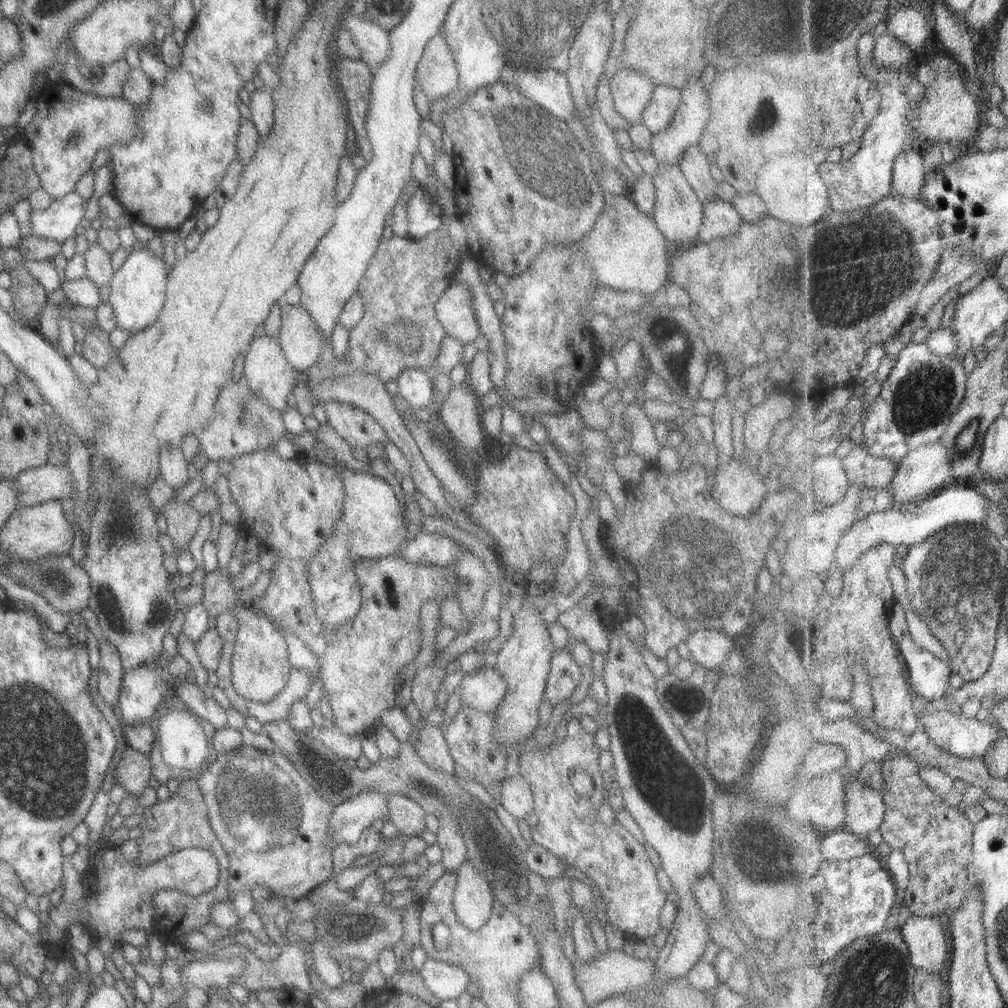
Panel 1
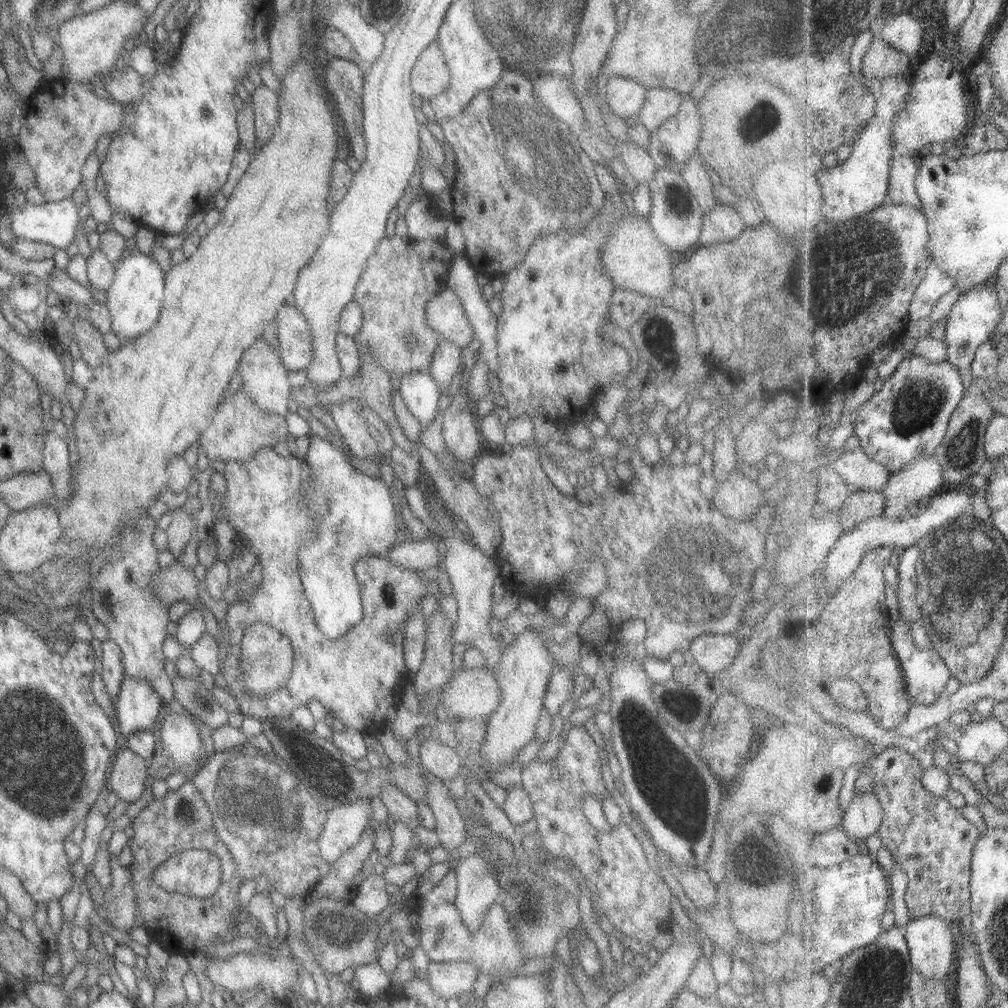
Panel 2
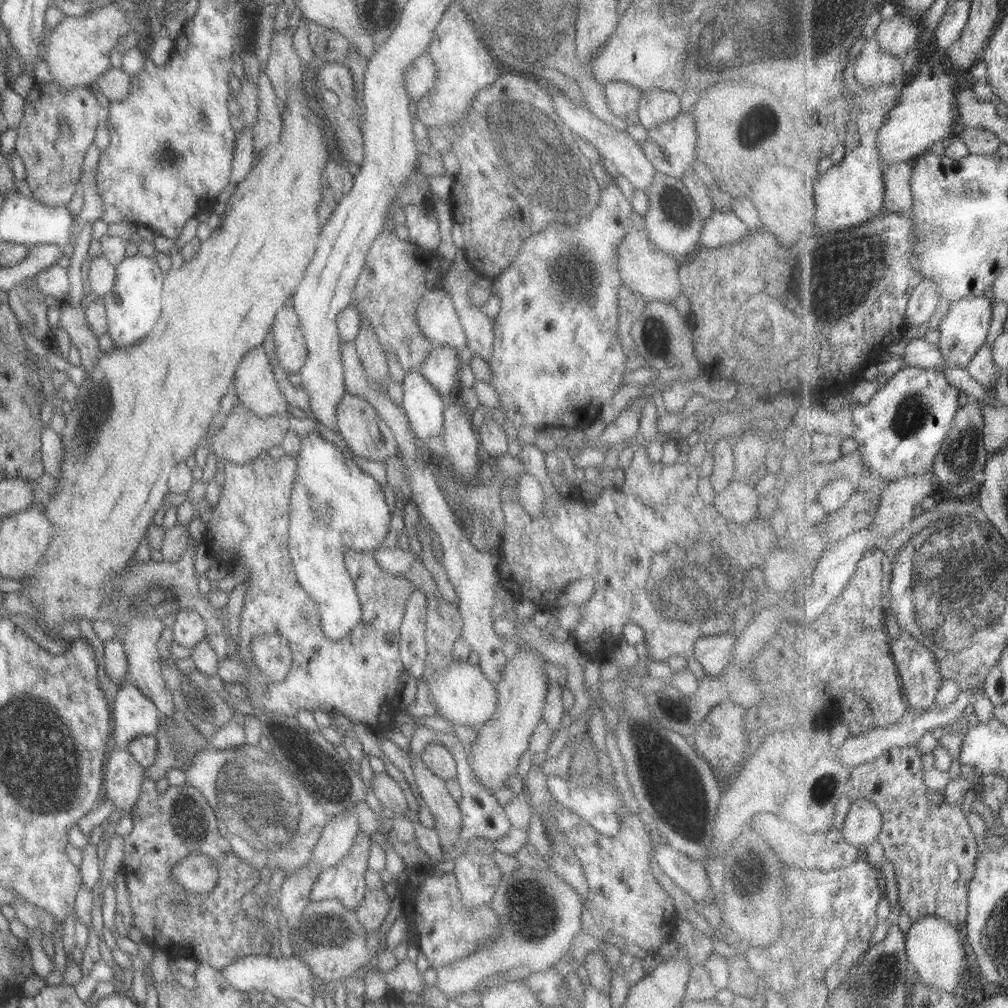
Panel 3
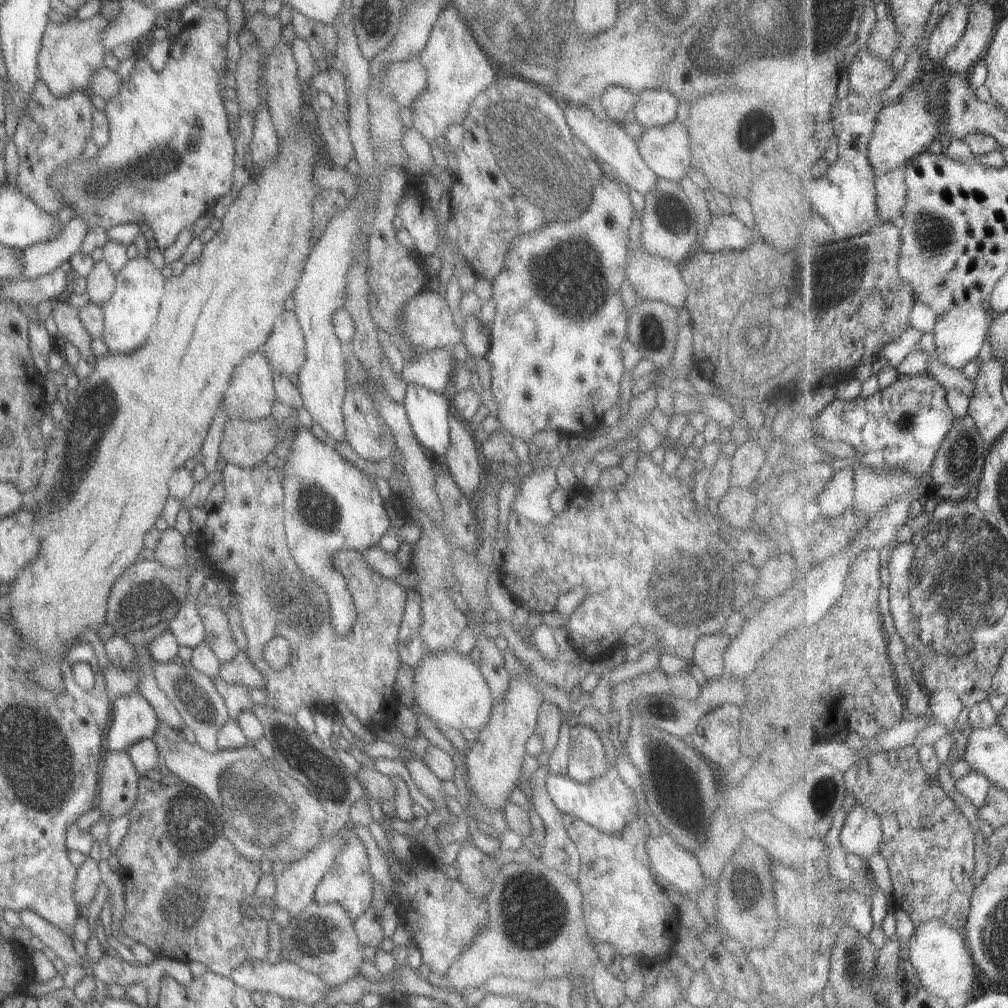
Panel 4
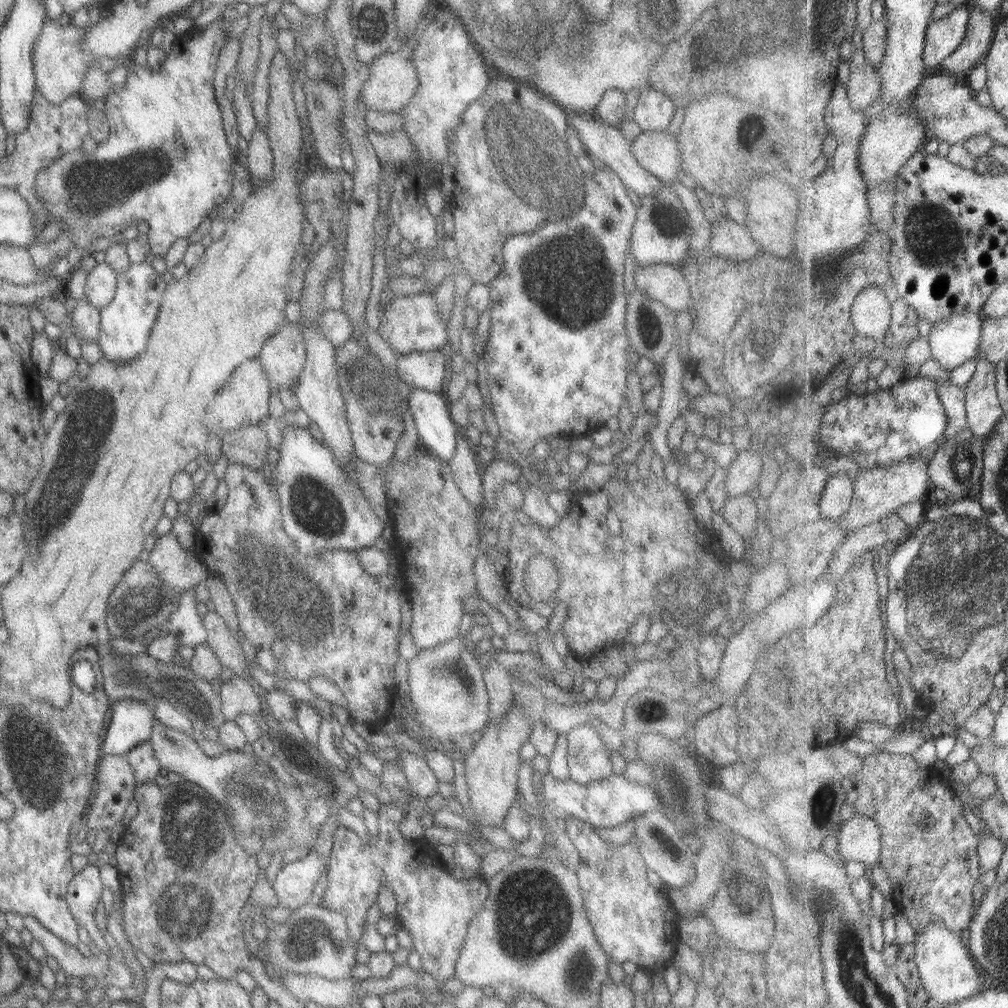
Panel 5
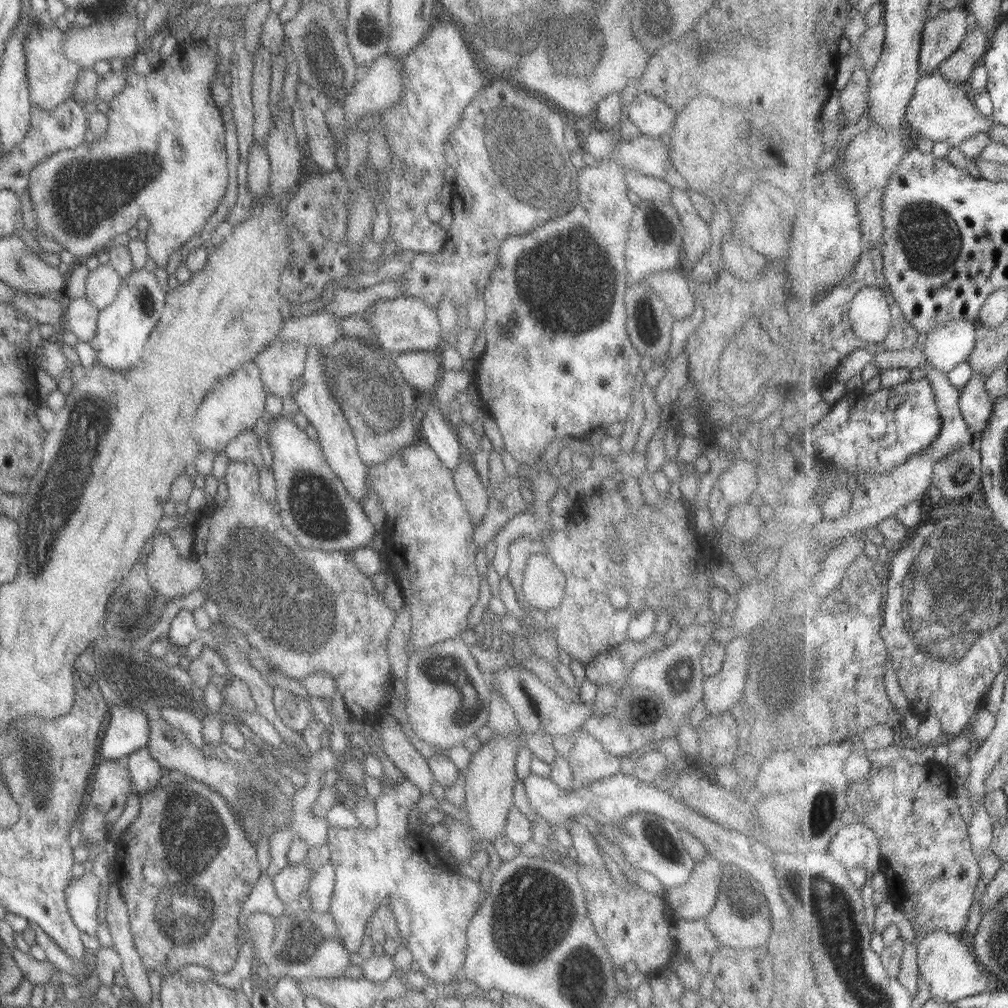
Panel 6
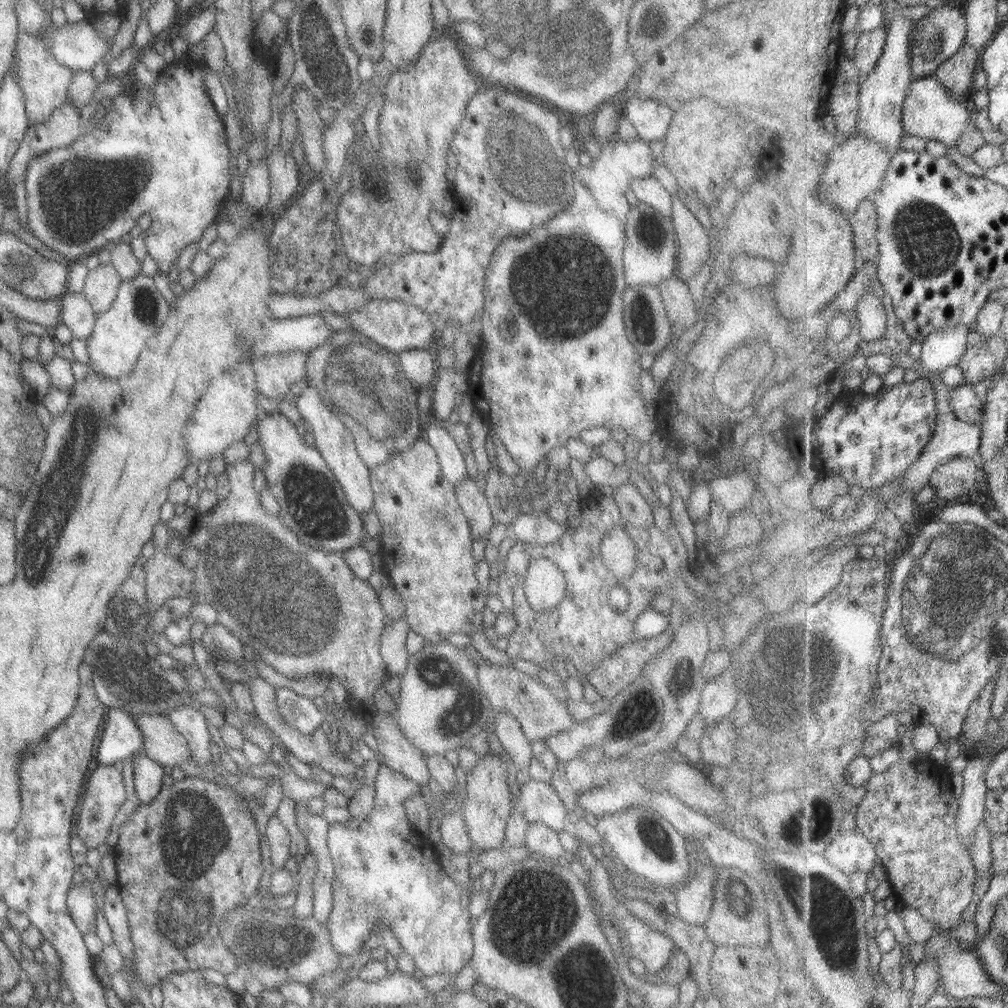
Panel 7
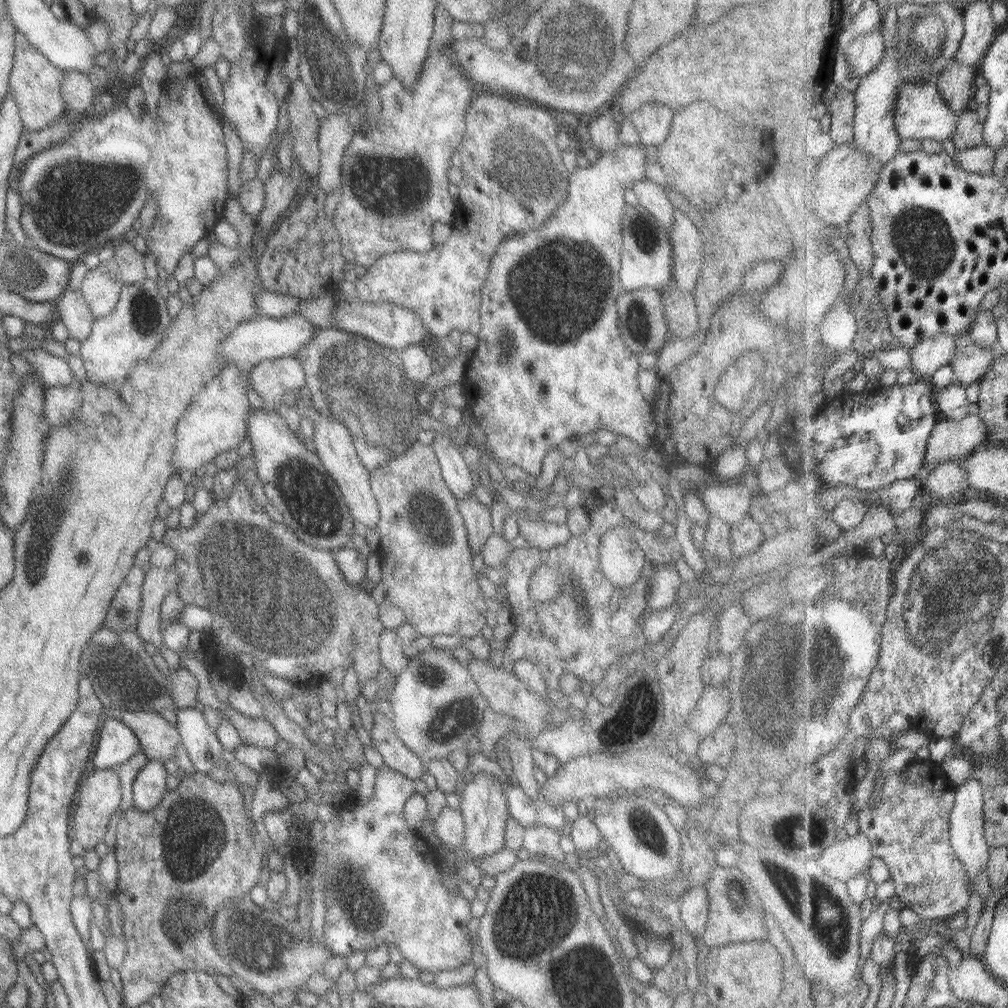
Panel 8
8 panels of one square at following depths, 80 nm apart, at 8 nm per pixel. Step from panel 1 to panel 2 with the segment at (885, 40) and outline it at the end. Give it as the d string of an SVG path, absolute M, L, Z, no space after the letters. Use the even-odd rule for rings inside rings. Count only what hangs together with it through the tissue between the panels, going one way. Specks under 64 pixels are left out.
M881 36L872 39L861 62L861 74L868 81L873 78L900 76L909 68L909 57L891 48Z

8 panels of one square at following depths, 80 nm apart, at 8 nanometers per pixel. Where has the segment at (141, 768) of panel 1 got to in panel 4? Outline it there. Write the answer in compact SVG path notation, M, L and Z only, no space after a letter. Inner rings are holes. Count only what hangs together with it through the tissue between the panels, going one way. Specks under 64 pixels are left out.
M103 750L100 758L99 780L97 780L96 796L99 797L96 808L100 813L98 822L112 822L115 818L127 814L136 799L137 782L141 776L135 771L126 751L113 752Z

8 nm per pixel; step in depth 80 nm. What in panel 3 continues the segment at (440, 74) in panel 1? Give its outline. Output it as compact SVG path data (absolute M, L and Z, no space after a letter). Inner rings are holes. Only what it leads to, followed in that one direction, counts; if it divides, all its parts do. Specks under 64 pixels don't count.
M426 52L420 54L404 72L403 84L409 101L421 98L434 85L434 70L429 57Z

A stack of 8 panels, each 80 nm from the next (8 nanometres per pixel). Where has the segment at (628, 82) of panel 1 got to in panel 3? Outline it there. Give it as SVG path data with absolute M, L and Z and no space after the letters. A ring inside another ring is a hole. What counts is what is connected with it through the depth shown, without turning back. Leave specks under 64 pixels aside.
M609 81L602 85L607 108L618 122L635 112L640 91L624 82Z

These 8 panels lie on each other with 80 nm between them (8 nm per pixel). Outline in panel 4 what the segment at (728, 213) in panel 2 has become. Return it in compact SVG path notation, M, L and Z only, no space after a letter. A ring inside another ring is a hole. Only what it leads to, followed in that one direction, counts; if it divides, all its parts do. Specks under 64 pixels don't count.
M713 216L705 229L701 246L707 252L743 250L758 240L755 236L751 228L745 228L731 216Z

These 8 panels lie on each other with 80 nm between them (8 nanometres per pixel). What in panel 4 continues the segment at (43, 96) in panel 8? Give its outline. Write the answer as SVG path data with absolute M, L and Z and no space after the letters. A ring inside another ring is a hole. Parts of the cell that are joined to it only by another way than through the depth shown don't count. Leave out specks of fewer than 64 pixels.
M98 12L87 19L71 15L57 23L48 21L45 25L36 56L36 67L38 78L55 98L67 96L76 90L85 91L90 74L104 66L105 52L100 43L100 32L112 20L113 17L105 19Z

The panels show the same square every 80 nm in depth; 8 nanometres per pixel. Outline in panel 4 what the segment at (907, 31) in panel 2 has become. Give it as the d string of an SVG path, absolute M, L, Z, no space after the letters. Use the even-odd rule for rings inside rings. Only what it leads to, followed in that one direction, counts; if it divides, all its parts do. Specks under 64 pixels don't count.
M889 16L876 21L875 27L870 31L867 43L871 54L881 60L892 60L900 45L900 32L896 27L894 17Z

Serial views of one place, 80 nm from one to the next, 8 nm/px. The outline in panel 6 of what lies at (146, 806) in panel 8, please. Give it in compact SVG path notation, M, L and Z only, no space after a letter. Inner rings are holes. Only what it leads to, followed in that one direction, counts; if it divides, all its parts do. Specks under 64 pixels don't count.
M146 747L127 755L123 761L133 792L138 796L144 796L158 786L158 780L162 776L161 767L149 756Z

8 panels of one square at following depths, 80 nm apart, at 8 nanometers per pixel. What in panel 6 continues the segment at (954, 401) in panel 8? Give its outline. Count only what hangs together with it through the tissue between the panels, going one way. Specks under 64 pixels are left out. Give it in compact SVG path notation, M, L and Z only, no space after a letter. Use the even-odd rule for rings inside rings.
M982 372L974 374L967 386L962 388L959 399L959 408L971 432L979 436L989 426L996 399L985 390L986 380L987 376L982 376Z

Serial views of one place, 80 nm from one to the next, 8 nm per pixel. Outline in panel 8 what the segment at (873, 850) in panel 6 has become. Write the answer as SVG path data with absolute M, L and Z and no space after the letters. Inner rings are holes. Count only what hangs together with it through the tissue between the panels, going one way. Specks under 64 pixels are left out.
M858 830L847 836L842 836L823 854L819 856L825 872L829 872L833 877L844 877L851 880L853 874L861 875L865 868L870 866L873 858L871 849L872 842L869 837Z

